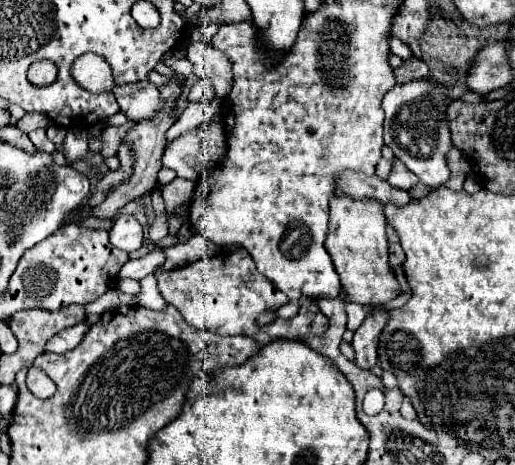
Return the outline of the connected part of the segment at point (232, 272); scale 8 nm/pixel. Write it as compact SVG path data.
M245 249L223 251L171 271L159 271L157 289L169 305L181 311L189 325L213 331L217 335L249 335L259 345L269 345L277 339L303 341L307 335L321 335L329 327L329 319L317 307L317 299L305 295L299 299L299 313L295 317L277 317L267 325L259 325L257 317L263 311L277 311L283 307L287 304L287 295L283 295L265 275L257 271L251 255Z

